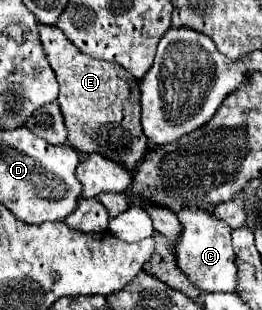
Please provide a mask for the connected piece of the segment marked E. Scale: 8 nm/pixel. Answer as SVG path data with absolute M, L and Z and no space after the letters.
M38 24L38 28L44 52L60 84L58 104L68 128L68 144L80 154L100 154L128 170L136 168L150 146L140 126L138 80L116 62L84 56L60 28L44 24Z

